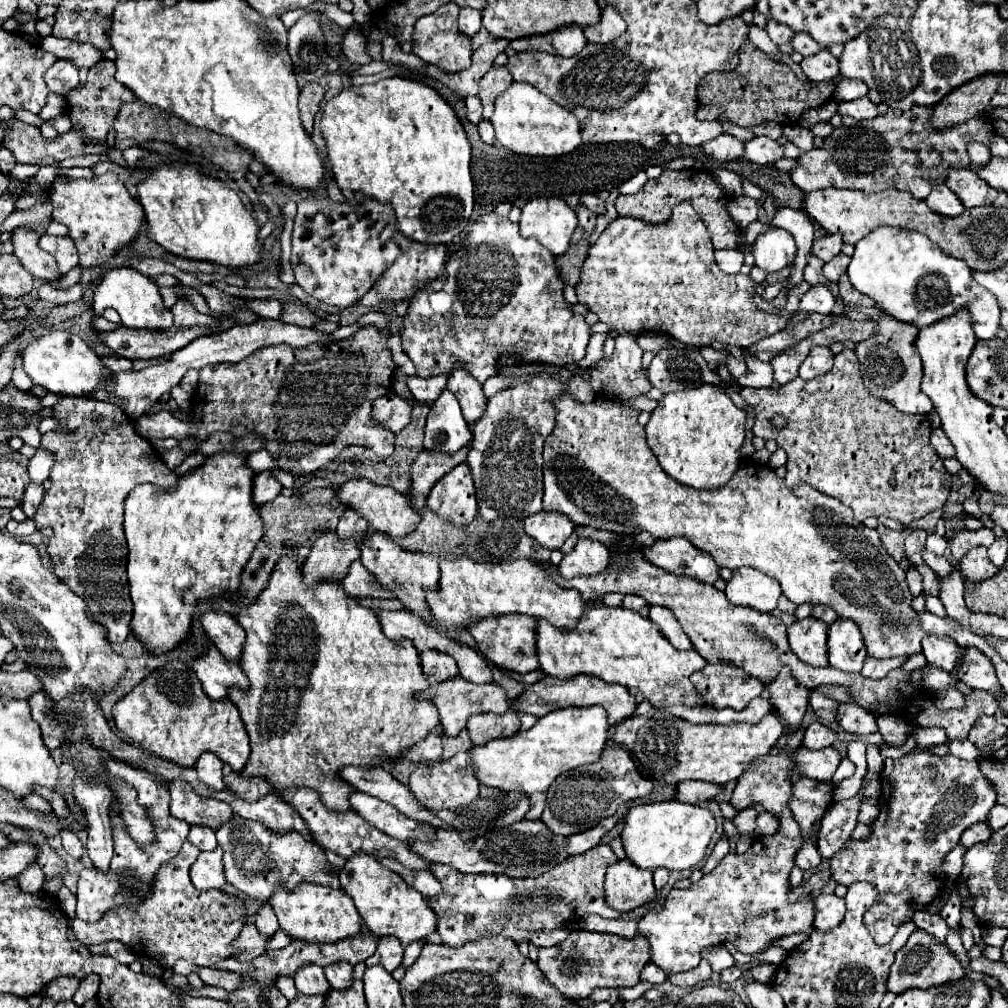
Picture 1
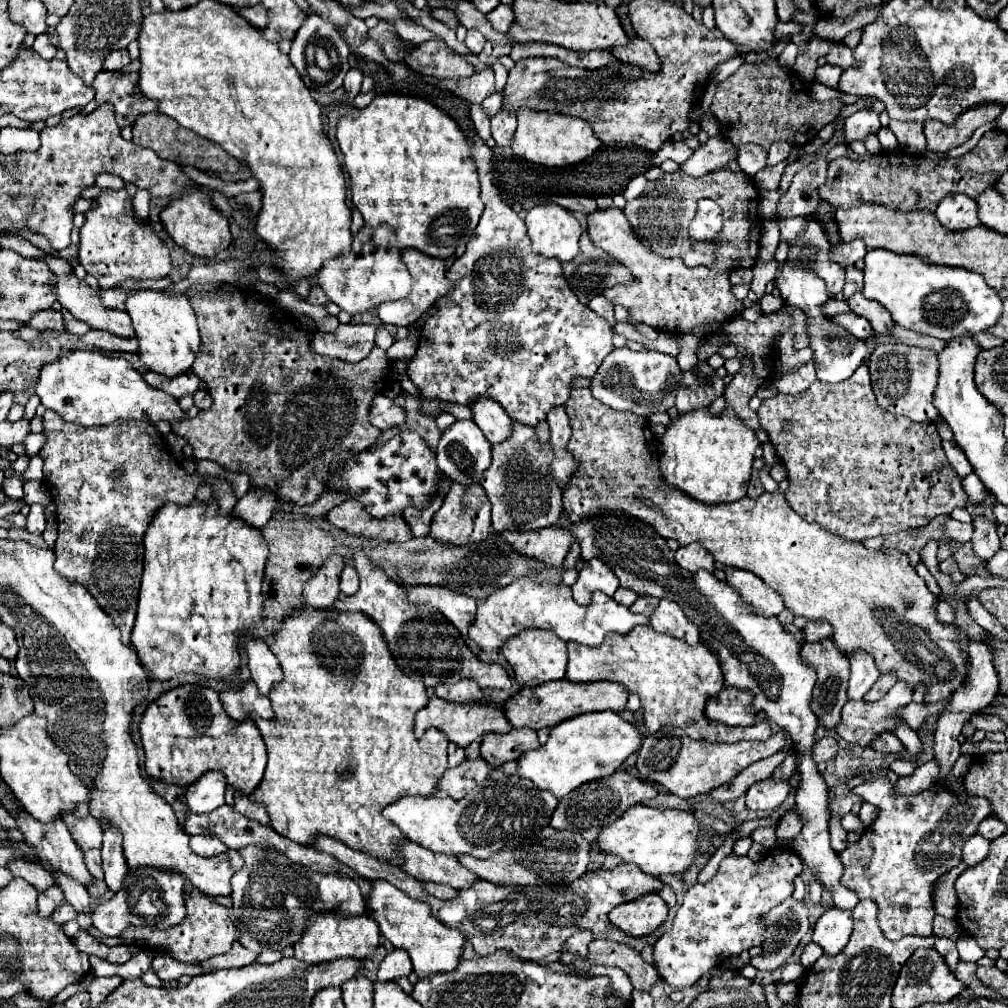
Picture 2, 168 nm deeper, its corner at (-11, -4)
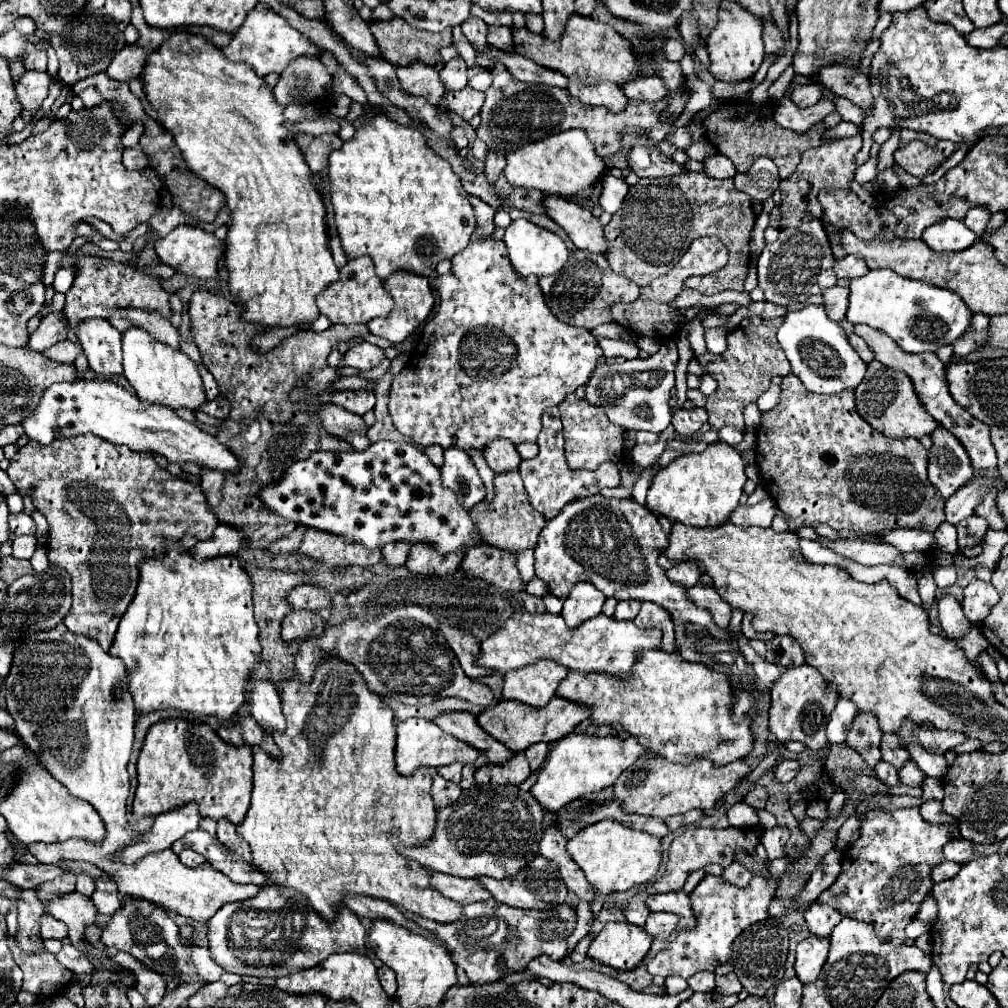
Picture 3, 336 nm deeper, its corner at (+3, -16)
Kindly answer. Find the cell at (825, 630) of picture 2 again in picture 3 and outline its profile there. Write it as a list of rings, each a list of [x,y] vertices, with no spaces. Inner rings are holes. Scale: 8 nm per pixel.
[[[776,636],[772,640],[772,652],[774,652],[774,664],[782,668],[804,664],[804,652],[800,644],[790,636]]]

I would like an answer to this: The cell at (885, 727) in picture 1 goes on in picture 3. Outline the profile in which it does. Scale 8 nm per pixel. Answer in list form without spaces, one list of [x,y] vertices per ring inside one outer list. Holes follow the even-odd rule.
[[[916,762],[906,764],[906,768],[900,768],[898,772],[900,772],[902,784],[906,784],[906,786],[916,786],[916,788],[920,788],[920,786],[924,784],[926,774],[916,766]]]

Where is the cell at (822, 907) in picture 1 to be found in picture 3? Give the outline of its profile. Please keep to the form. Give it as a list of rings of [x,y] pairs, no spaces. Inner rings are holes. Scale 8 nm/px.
[[[814,936],[802,940],[796,948],[796,976],[802,984],[816,982],[826,956],[830,940],[814,940]]]

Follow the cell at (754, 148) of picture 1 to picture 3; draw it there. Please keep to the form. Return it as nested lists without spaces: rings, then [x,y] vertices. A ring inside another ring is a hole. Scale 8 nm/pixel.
[[[714,154],[714,156],[704,158],[702,166],[704,166],[704,174],[714,176],[714,178],[734,178],[736,176],[734,164],[722,154]]]

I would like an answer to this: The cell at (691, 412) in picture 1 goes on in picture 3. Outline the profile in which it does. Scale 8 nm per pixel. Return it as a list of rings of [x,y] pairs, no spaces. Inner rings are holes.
[[[712,444],[700,454],[686,454],[676,458],[666,468],[660,468],[646,498],[646,508],[656,516],[666,516],[672,522],[680,522],[694,528],[714,528],[726,524],[746,482],[742,456],[728,444]]]

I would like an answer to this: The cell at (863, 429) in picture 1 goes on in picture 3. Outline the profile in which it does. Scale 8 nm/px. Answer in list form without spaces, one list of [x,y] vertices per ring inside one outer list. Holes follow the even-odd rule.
[[[794,374],[782,378],[780,390],[780,402],[770,412],[762,414],[756,464],[762,488],[778,502],[780,512],[790,516],[788,526],[792,532],[816,522],[828,524],[834,530],[854,532],[860,538],[870,538],[870,532],[884,532],[890,528],[936,532],[944,522],[944,500],[928,482],[928,452],[918,440],[886,440],[886,436],[878,436],[878,432],[858,416],[854,390],[834,396],[812,394]]]

